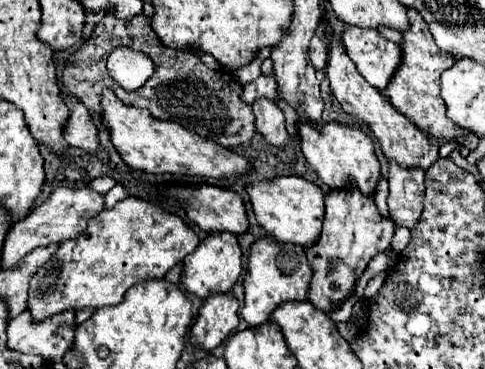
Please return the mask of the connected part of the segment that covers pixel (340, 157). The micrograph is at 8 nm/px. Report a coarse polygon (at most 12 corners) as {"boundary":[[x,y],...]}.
{"boundary":[[300,116],[304,158],[332,190],[376,194],[368,134]]}

